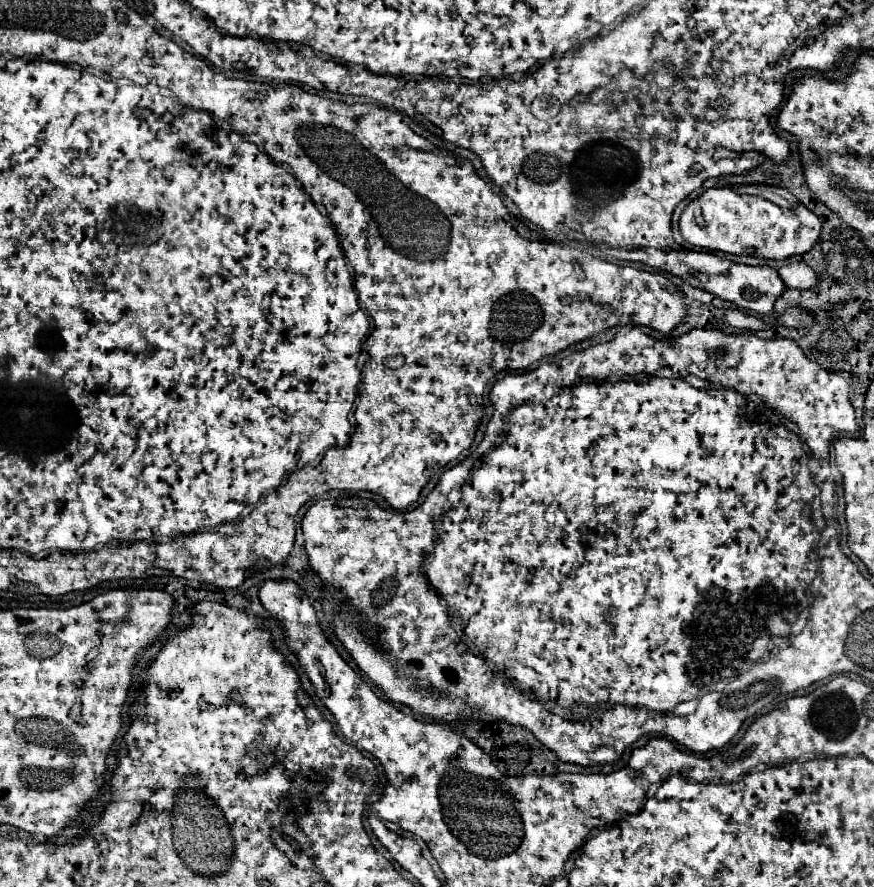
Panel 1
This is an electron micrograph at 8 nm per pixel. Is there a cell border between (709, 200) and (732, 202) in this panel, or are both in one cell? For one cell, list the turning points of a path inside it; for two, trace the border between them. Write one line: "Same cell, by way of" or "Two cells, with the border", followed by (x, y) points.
Same cell, by way of (721, 197)

